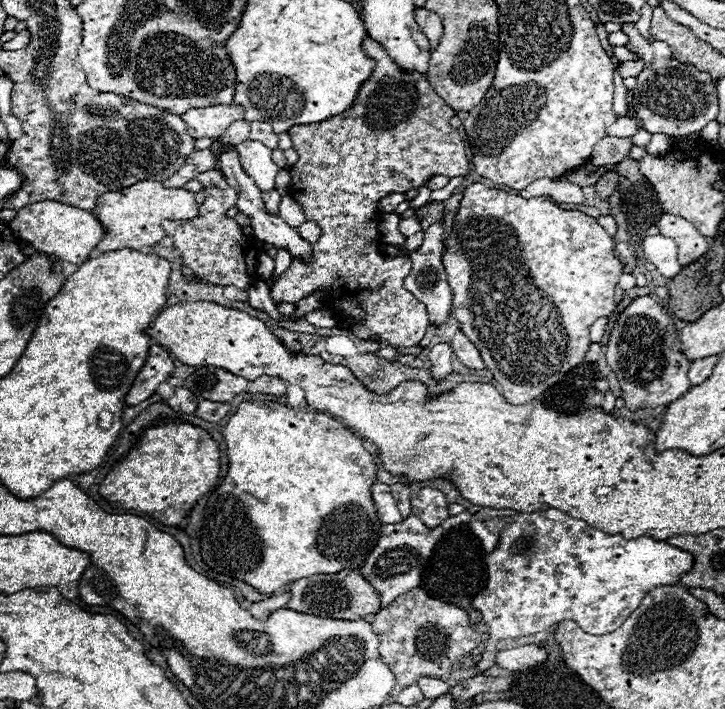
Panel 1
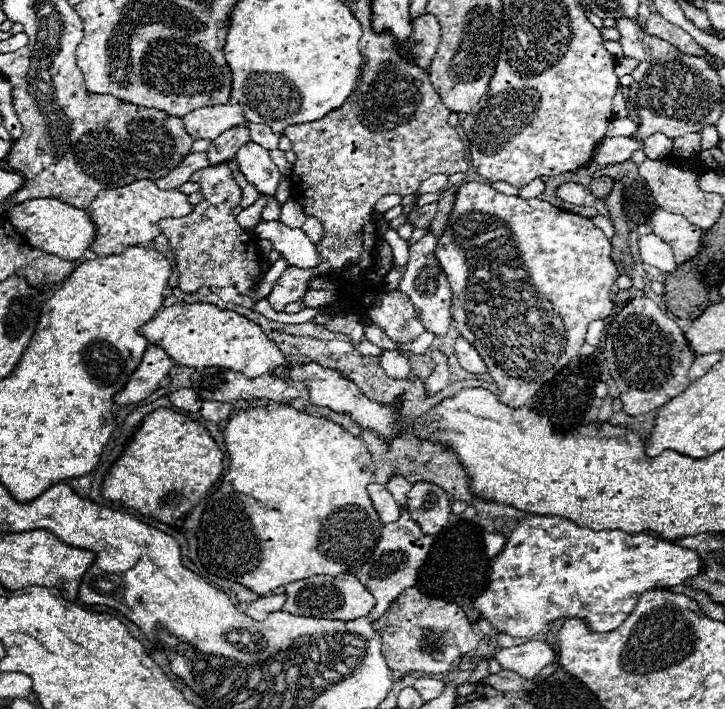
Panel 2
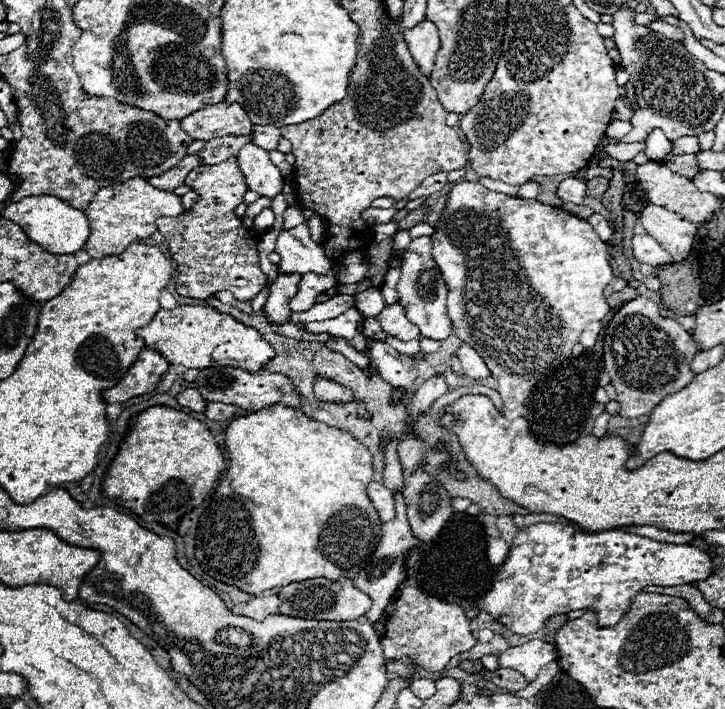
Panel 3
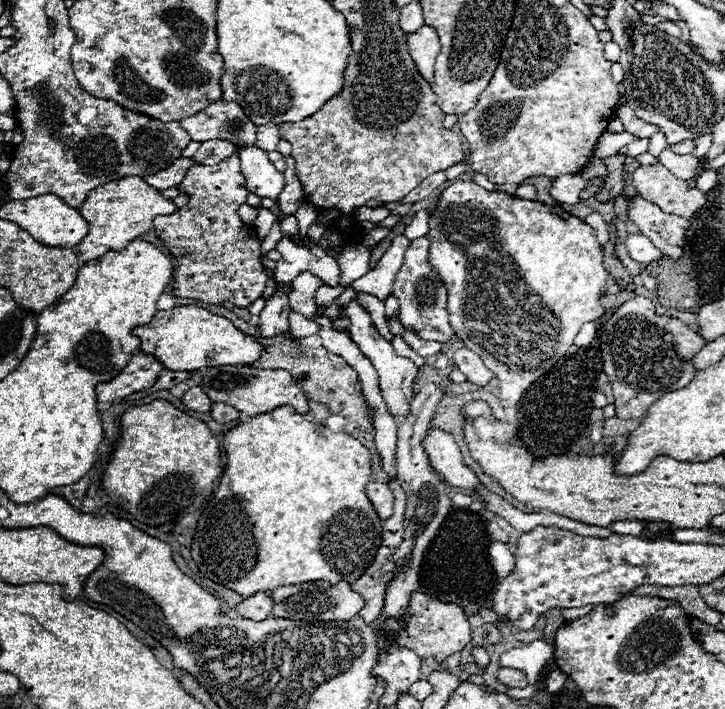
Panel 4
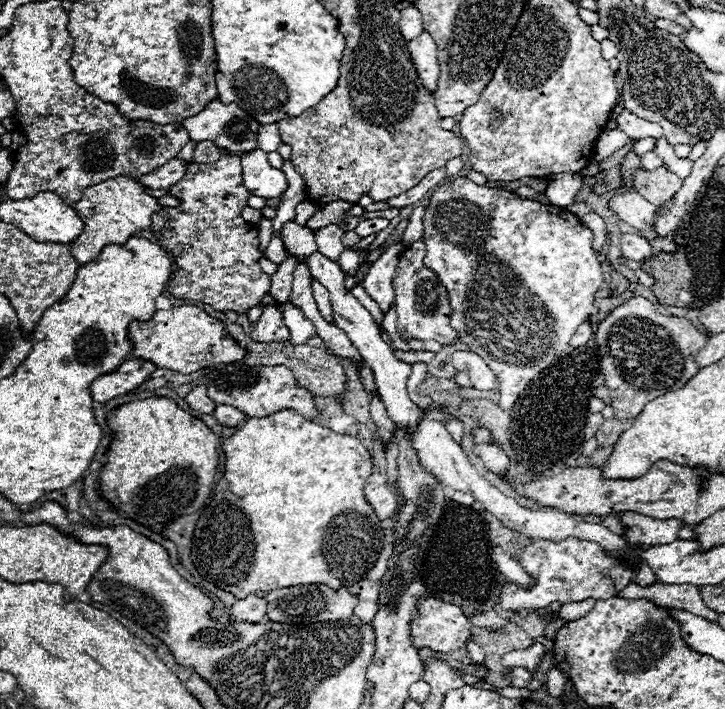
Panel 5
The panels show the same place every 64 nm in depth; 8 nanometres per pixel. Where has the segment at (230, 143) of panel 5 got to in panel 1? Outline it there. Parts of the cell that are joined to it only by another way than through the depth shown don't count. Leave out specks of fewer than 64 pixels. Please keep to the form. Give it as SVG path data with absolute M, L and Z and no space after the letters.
M208 106L208 108L192 108L182 114L186 122L188 134L194 138L212 138L216 140L222 132L236 120L242 120L244 108L236 106Z

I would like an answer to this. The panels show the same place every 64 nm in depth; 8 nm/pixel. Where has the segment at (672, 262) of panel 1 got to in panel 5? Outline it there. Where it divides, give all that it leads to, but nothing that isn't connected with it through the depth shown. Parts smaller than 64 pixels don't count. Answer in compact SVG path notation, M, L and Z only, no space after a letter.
M622 234L620 236L620 248L622 248L622 256L628 260L634 260L634 262L642 260L644 256L654 256L648 240L644 240L638 234Z

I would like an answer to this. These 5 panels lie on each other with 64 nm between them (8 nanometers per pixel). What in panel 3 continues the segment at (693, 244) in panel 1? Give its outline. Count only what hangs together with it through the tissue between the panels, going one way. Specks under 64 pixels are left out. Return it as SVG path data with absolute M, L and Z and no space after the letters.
M646 204L640 210L638 220L644 226L644 230L650 236L654 236L666 252L670 252L674 262L686 260L686 256L692 250L692 242L696 234L694 222L674 212L668 212L656 204Z

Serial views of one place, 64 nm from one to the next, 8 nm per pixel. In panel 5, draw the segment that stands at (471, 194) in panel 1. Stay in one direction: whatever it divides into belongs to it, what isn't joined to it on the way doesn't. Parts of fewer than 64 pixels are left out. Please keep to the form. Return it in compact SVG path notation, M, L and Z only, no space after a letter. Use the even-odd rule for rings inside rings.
M454 178L430 194L424 210L424 244L426 268L432 268L448 290L452 328L472 352L490 364L498 376L498 406L508 410L518 392L568 348L576 328L594 314L594 292L600 290L604 278L592 250L592 232L564 208L520 198L504 188L478 186L468 178ZM486 264L498 264L500 272L478 272Z

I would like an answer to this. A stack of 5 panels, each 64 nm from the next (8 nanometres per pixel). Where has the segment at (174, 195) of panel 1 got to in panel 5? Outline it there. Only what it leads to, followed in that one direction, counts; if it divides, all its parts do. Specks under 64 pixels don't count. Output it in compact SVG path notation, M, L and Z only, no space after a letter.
M116 176L106 182L88 186L82 192L82 198L72 204L72 208L84 222L84 230L70 244L70 254L78 264L88 264L102 252L106 244L124 244L138 230L148 230L152 214L158 212L162 206L156 202L156 198L144 194L144 186L138 184L134 178Z

